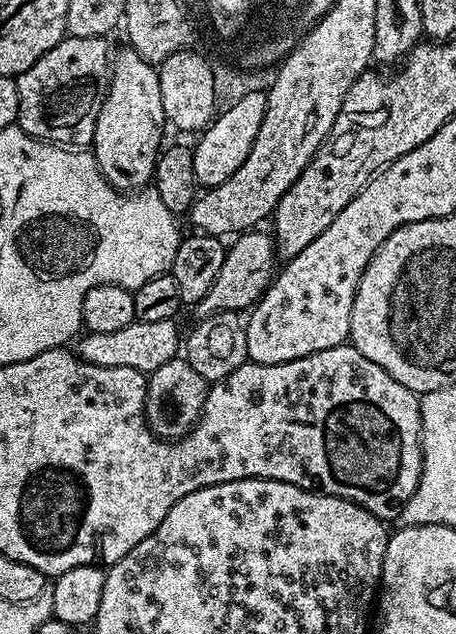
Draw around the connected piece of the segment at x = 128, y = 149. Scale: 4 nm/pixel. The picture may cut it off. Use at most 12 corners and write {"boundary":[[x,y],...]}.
{"boundary":[[114,53],[91,139],[131,194],[152,183],[166,118],[156,65]]}

